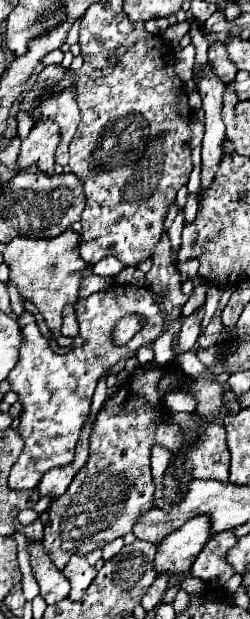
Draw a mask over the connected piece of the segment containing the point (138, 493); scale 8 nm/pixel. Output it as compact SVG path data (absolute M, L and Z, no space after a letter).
M166 364L166 366L160 366L160 368L146 366L146 372L150 372L150 374L146 374L146 376L128 376L120 384L118 392L114 392L104 402L104 406L98 412L98 416L94 420L94 426L92 426L88 462L74 476L68 490L50 504L50 510L48 510L50 520L44 528L44 546L46 546L46 552L50 552L52 562L60 570L64 568L64 562L68 562L68 556L72 556L72 552L86 554L90 550L104 548L104 544L112 542L114 538L128 534L144 512L148 512L150 508L156 508L156 500L154 500L156 484L154 484L154 478L152 478L152 472L150 472L152 446L158 444L158 446L168 448L172 452L174 460L180 458L184 450L188 450L188 446L184 446L182 426L168 422L170 412L164 408L164 398L168 394L186 390L190 396L196 398L196 410L194 412L200 414L202 418L216 418L220 412L224 412L226 402L224 402L222 382L208 380L208 378L206 380L204 378L190 378L190 376L186 376L186 380L184 380L184 372L180 370L178 364Z

